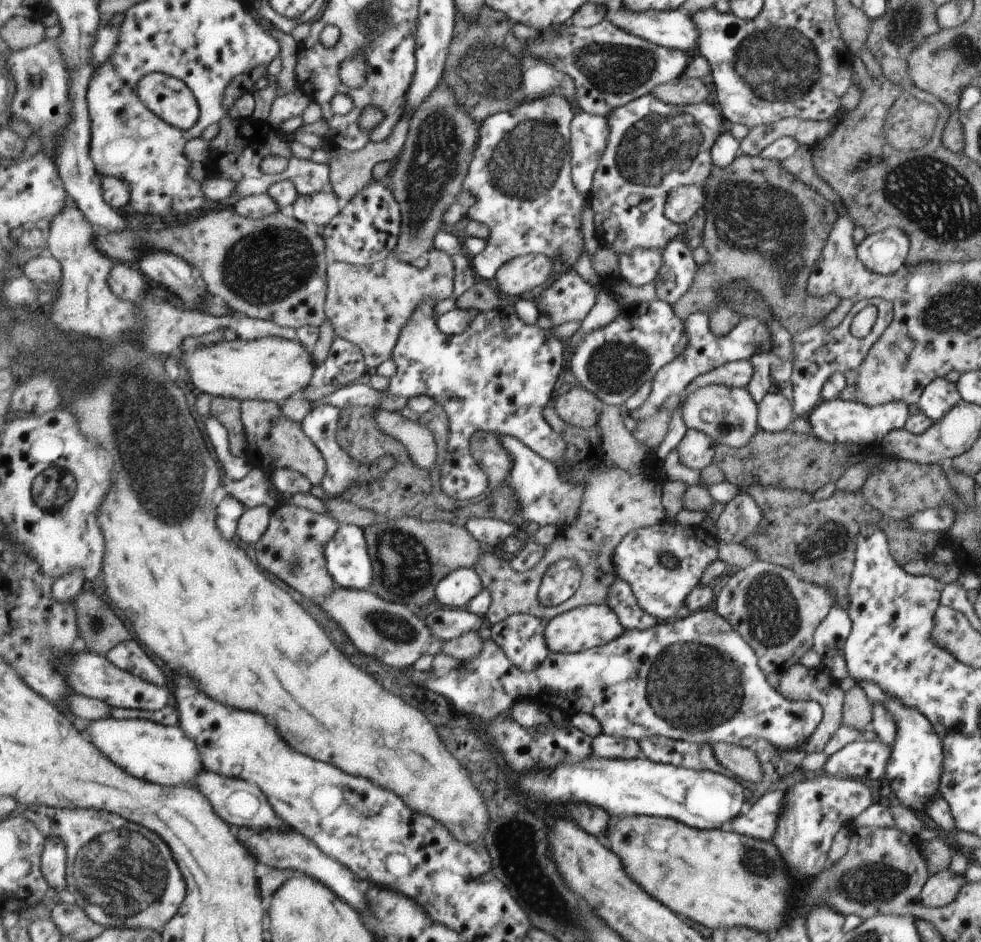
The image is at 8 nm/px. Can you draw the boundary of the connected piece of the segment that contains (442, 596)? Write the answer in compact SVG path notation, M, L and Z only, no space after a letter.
M459 569L446 576L436 590L436 598L445 606L461 608L484 588L477 569Z

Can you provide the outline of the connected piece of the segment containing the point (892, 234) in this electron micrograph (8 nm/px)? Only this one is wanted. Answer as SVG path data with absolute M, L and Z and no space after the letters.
M897 227L866 235L855 246L856 257L872 273L888 275L907 263L909 240L907 234Z

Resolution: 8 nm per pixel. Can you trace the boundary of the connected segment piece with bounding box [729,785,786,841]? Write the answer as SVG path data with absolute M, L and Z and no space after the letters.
M783 785L773 787L753 805L748 806L745 813L733 819L729 830L753 839L770 841L776 832L785 793Z

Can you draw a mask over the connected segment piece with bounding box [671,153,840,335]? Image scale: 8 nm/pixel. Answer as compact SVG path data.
M739 153L725 168L712 167L712 174L701 186L707 194L707 202L703 206L705 223L700 246L706 250L708 259L702 265L696 265L690 287L687 287L683 296L671 305L673 312L682 320L691 315L691 312L697 311L709 312L711 316L713 294L719 288L724 288L729 281L742 279L746 284L733 286L749 286L755 295L757 292L759 294L769 292L765 296L766 308L772 311L787 334L795 334L822 322L823 318L838 305L840 298L836 294L809 295L806 291L806 282L834 222L838 219L833 205L808 185L785 172L776 160L766 159L761 155L749 156Z

